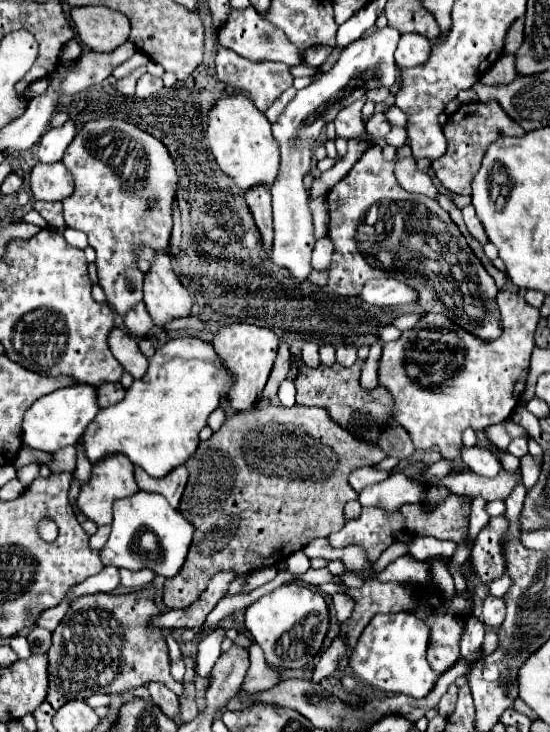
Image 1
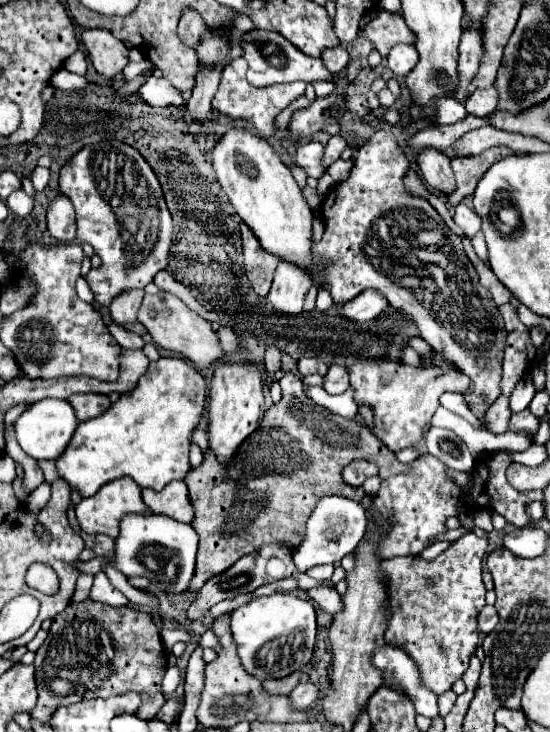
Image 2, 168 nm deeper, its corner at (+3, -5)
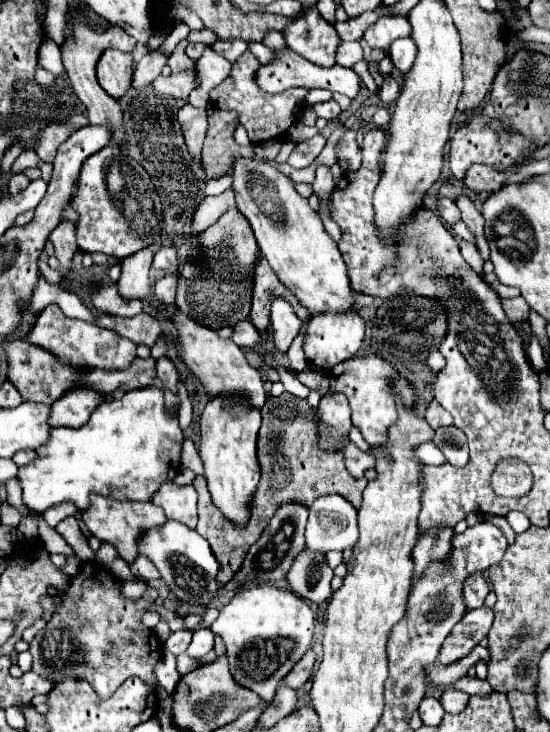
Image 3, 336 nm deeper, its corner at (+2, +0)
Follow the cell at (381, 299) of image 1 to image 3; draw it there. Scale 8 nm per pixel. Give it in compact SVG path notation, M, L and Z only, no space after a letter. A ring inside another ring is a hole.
M356 309L342 311L342 313L326 311L310 319L310 325L306 329L306 339L304 339L304 353L312 365L330 371L336 363L350 359L360 349L362 339L364 339L364 319L360 311Z

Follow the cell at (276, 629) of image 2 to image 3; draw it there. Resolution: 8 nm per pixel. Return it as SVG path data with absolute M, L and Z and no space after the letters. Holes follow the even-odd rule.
M262 585L234 595L232 601L220 609L210 629L224 639L234 679L256 691L264 701L272 701L276 685L310 649L314 613L310 605L292 591Z

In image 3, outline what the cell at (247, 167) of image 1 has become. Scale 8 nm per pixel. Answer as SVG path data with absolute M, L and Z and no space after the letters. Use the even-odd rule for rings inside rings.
M256 157L236 159L232 179L238 211L248 219L256 243L278 279L298 297L298 301L314 315L352 309L354 297L338 245L324 231L320 215L310 207L308 199L296 191L294 181L280 173L276 165Z

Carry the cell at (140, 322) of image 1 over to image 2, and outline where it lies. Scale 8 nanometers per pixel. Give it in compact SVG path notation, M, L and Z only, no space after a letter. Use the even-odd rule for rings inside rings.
M127 290L121 292L109 306L113 322L125 326L125 324L135 324L137 322L137 310L141 306L141 300L145 296L145 290Z

